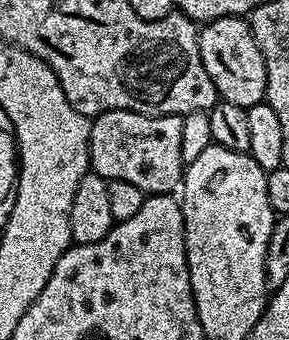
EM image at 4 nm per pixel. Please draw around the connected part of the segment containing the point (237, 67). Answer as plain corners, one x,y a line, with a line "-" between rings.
224,16
210,20
200,29
197,41
203,66
211,82
215,82
215,90
220,99
235,102
235,106
246,110
265,100
267,70
248,19

